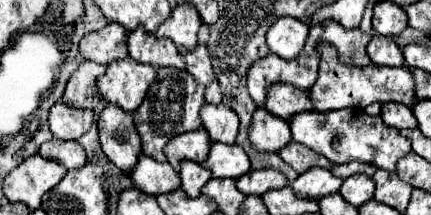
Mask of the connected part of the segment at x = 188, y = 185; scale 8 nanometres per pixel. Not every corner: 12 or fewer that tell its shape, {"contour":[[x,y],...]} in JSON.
{"contour":[[192,160],[180,164],[180,188],[198,198],[212,174]]}

